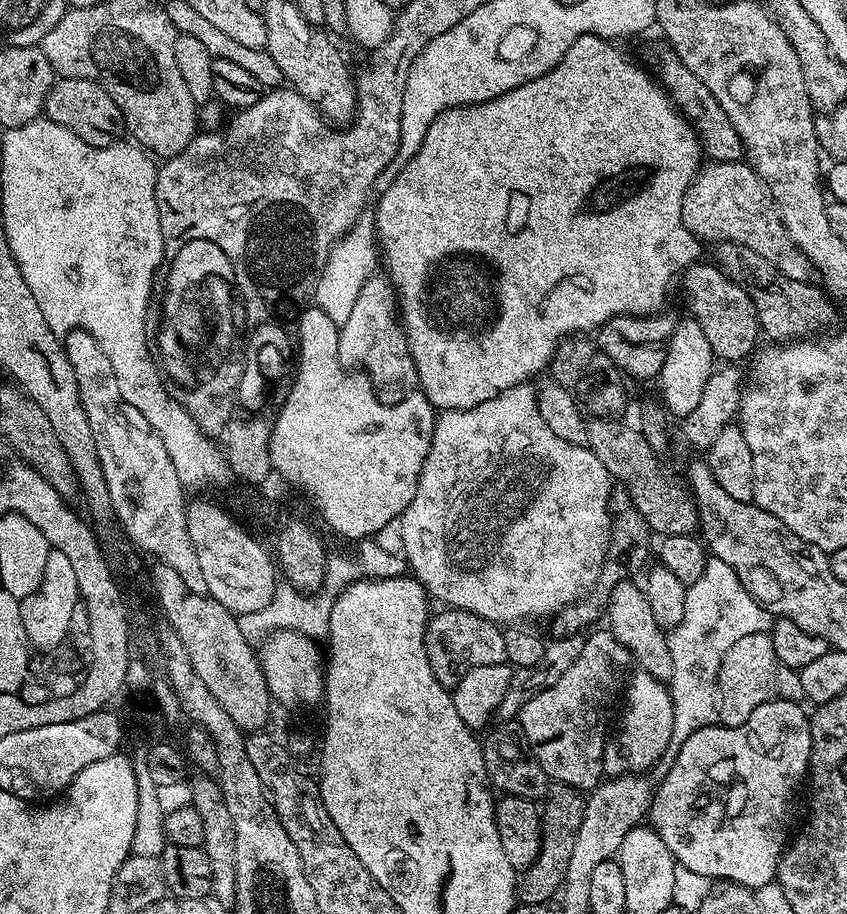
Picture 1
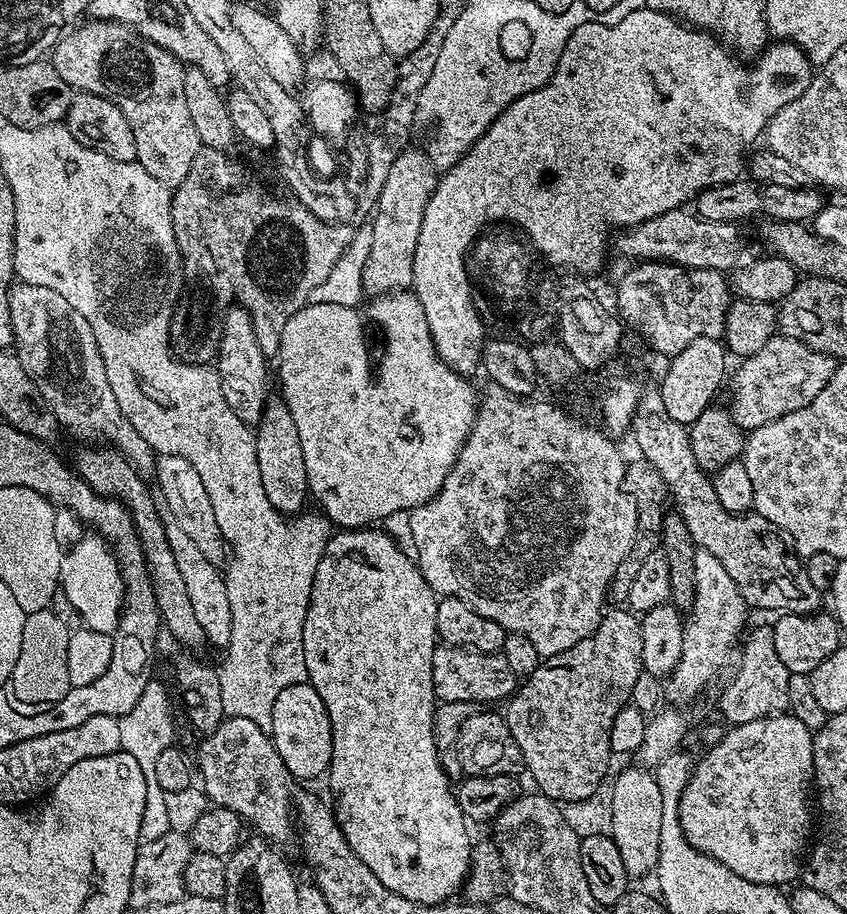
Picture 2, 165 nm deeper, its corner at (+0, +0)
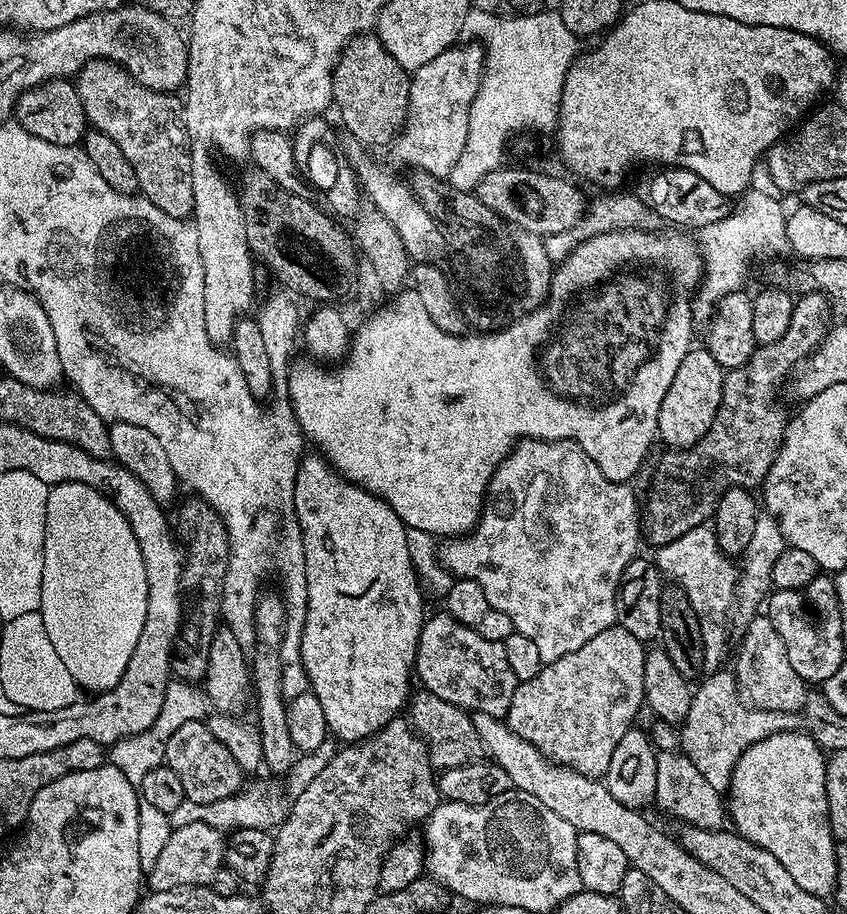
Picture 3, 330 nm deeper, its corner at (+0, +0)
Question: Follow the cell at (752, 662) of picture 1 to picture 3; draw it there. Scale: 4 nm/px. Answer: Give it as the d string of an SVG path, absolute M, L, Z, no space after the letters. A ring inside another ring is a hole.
M758 614L744 631L739 644L734 673L740 695L748 704L762 710L803 713L809 685L794 670L790 654L786 654L786 642L782 642L778 630L774 630L774 622L769 616Z

